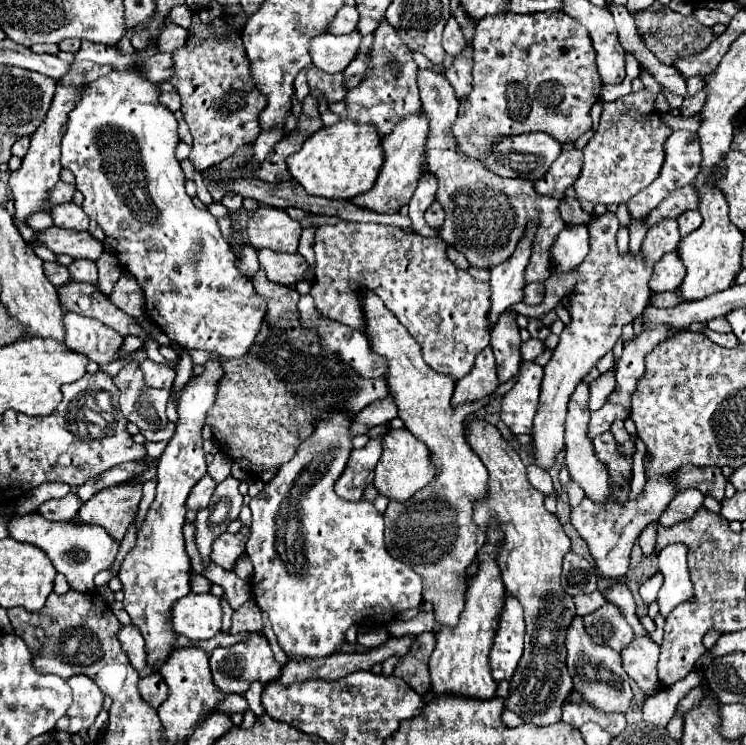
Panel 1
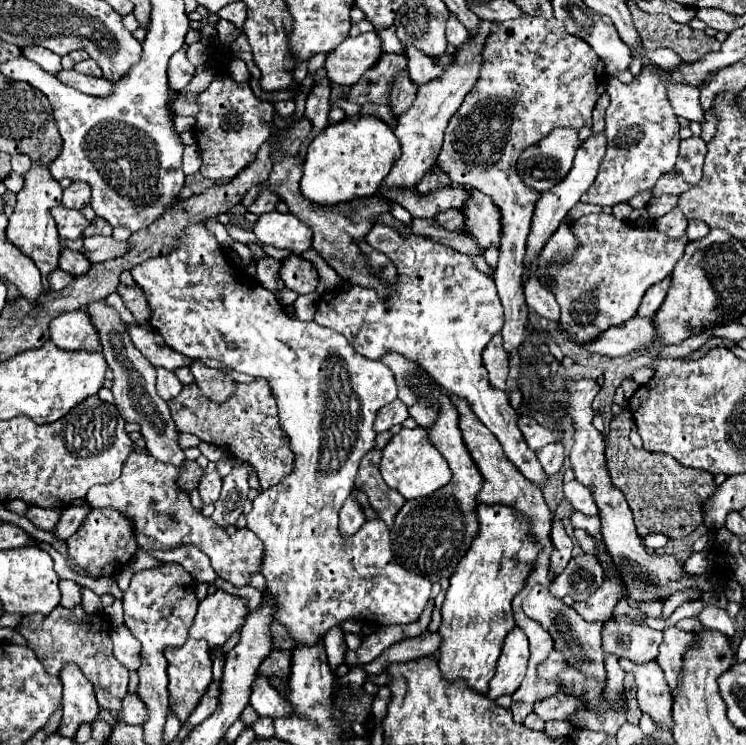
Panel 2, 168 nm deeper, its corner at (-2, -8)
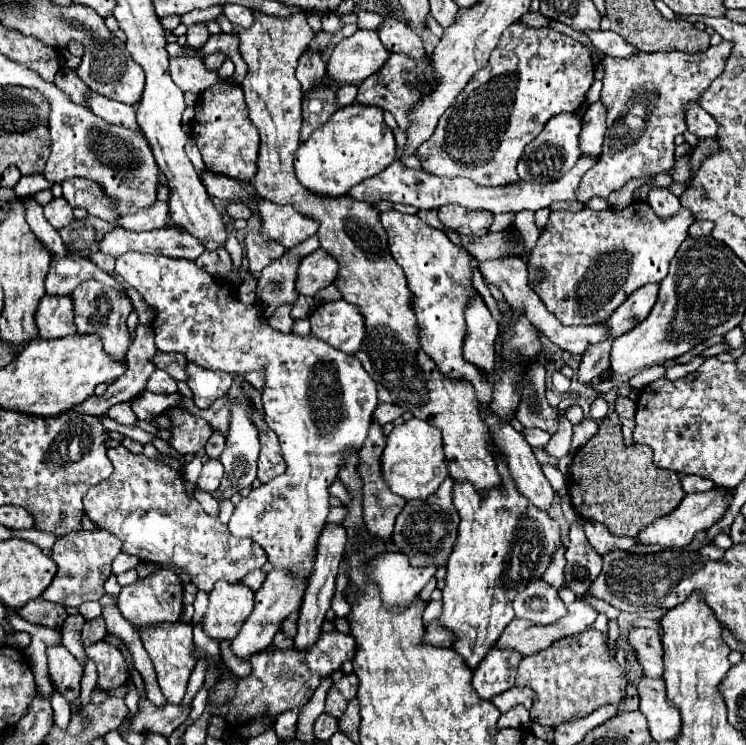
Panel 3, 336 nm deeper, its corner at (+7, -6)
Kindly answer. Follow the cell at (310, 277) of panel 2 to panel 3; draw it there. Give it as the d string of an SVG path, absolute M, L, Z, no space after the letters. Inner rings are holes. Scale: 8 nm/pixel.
M322 249L302 257L302 265L298 267L298 293L314 297L320 289L328 287L338 273L338 263L326 255Z

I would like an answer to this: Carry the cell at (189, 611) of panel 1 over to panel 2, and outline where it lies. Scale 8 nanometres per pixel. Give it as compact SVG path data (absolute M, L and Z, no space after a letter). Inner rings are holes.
M217 589L217 593L207 595L199 603L199 611L195 615L193 627L189 629L189 637L205 639L209 647L219 647L243 627L247 613L249 611L245 599Z

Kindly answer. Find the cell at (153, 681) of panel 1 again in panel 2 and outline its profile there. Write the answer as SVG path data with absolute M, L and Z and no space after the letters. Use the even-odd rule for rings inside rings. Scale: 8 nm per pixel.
M137 693L135 695L127 695L123 699L123 707L119 711L119 719L123 719L129 725L143 725L143 719L147 719L147 713L145 713L143 701L137 697Z

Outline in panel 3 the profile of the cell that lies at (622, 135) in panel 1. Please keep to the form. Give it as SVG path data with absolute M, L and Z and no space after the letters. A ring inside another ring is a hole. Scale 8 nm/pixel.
M730 41L708 47L702 53L636 53L628 59L604 57L604 87L600 93L602 105L608 111L608 129L602 153L594 169L586 171L578 185L578 201L586 203L592 197L606 199L616 189L632 179L654 177L670 171L674 165L674 137L686 131L684 107L700 99L702 91L722 73L726 57L730 55Z

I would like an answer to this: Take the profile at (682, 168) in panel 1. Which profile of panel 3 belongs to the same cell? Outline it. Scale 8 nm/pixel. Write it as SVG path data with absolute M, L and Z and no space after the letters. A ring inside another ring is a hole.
M680 155L674 161L674 167L670 171L674 183L684 183L690 179L690 155Z

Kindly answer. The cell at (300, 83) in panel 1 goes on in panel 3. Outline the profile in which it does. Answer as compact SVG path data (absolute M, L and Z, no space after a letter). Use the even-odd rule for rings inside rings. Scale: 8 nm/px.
M330 13L330 15L323 15L321 18L322 30L331 36L334 36L342 27L339 16L335 13Z

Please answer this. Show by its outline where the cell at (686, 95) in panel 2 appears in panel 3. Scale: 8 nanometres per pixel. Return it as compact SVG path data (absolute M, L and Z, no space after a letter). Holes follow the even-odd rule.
M686 105L686 125L698 137L716 137L718 131L716 121L700 105Z

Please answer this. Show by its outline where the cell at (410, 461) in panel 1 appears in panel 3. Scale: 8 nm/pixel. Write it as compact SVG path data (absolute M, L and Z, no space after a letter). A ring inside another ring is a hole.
M416 417L396 425L386 437L386 449L382 453L380 467L382 479L388 483L392 493L404 499L426 499L428 495L436 493L440 483L448 477L440 431Z

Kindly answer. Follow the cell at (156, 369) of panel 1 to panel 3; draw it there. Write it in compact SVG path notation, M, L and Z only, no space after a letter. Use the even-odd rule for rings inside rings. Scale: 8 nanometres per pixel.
M156 369L150 379L148 379L148 391L152 393L162 393L162 395L170 395L170 393L176 393L176 381L162 369Z

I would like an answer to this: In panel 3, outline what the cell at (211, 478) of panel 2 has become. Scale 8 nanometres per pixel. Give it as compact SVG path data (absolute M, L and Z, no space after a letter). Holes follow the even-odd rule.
M210 459L208 463L204 463L202 473L200 473L198 481L196 481L198 489L200 489L200 491L206 491L206 493L214 493L214 491L218 489L218 485L220 485L222 473L224 473L222 463L216 461L216 459Z

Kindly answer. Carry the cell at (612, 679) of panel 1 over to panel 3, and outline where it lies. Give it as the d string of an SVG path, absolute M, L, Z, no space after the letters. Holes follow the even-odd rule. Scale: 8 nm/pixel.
M538 579L518 593L514 599L514 613L518 619L528 619L534 625L552 625L566 615L566 605L552 585Z

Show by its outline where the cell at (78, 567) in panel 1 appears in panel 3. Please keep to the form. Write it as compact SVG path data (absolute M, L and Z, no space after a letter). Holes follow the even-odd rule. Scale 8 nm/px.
M82 603L80 607L78 607L78 611L80 611L80 615L84 617L84 619L94 619L94 617L98 617L100 615L100 611L102 611L102 607L100 607L100 603Z

